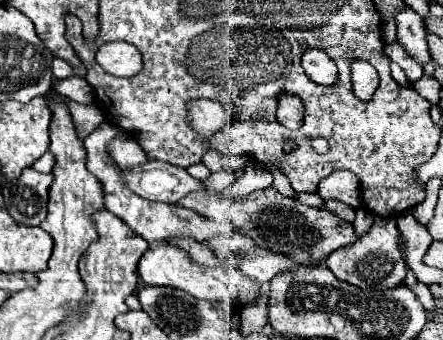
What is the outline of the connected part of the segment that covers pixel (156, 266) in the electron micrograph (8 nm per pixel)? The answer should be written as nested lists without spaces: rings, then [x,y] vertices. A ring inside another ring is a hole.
[[[167,241],[157,243],[143,253],[143,257],[139,259],[139,265],[137,265],[137,275],[147,285],[169,285],[175,289],[183,289],[183,291],[195,295],[197,299],[207,299],[207,301],[239,301],[241,305],[245,305],[245,303],[253,301],[253,293],[259,291],[257,281],[245,277],[237,269],[197,265],[187,255],[187,251],[183,251],[181,247],[167,243]]]

